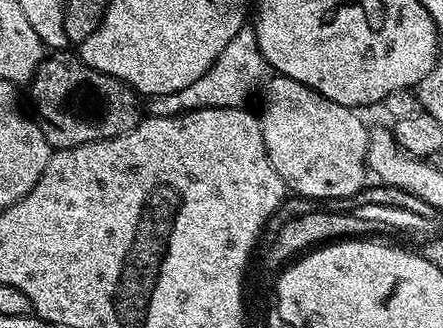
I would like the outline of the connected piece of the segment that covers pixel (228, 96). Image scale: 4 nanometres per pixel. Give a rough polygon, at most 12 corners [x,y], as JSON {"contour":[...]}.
{"contour":[[246,26],[207,74],[144,101],[145,116],[240,108],[267,65]]}

